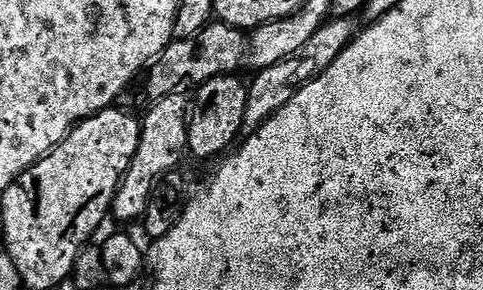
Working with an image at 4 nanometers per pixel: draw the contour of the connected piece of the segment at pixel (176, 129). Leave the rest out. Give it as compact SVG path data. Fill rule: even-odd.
M184 92L172 93L163 99L152 102L148 107L149 114L143 117L141 121L141 138L139 139L139 147L135 151L135 155L131 159L131 163L127 167L127 171L121 177L121 182L117 188L117 194L113 200L111 210L112 220L117 221L137 221L140 222L145 216L150 199L153 198L153 190L166 175L174 172L178 168L184 157L187 157L189 148L189 118L191 116L191 101L190 98L185 98Z

